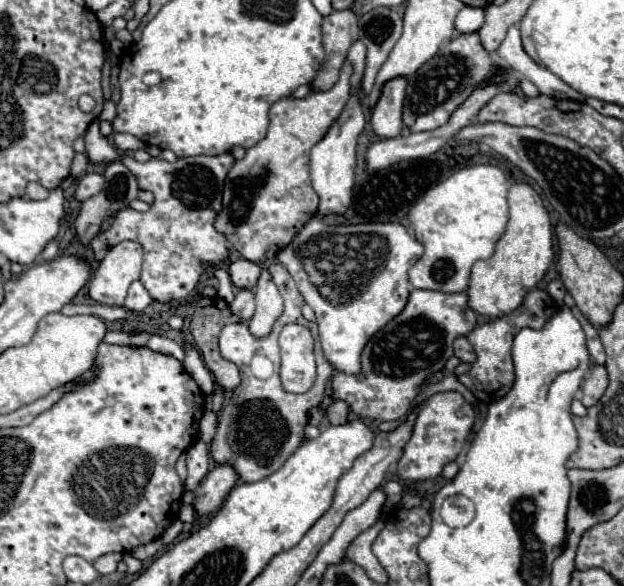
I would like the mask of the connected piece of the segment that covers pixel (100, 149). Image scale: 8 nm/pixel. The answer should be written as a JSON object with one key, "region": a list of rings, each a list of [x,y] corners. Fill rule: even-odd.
{"region":[[[95,120],[89,126],[89,130],[85,134],[85,148],[87,148],[87,156],[93,164],[109,164],[109,162],[115,162],[119,158],[117,150],[99,132],[99,120]]]}

